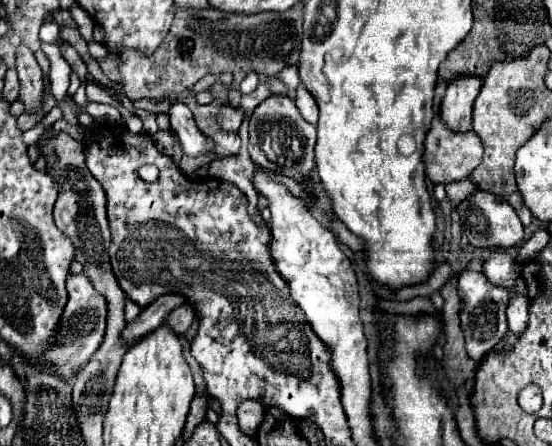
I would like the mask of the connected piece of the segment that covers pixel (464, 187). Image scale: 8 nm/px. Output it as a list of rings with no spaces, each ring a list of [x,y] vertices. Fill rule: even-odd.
[[[463,178],[463,180],[457,180],[457,182],[451,182],[451,184],[445,184],[445,192],[447,192],[447,200],[451,202],[453,208],[457,208],[469,194],[473,194],[477,188],[473,184],[471,178]]]

